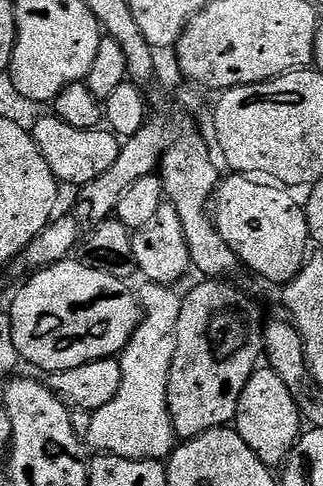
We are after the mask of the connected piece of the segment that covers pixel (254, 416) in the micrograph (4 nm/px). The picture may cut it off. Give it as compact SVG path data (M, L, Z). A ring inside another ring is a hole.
M268 366L259 367L252 378L248 378L248 386L244 386L244 394L240 394L232 424L240 438L248 442L248 450L252 450L252 454L256 454L256 458L271 470L281 469L304 431L302 411L292 390L288 390L284 378Z

